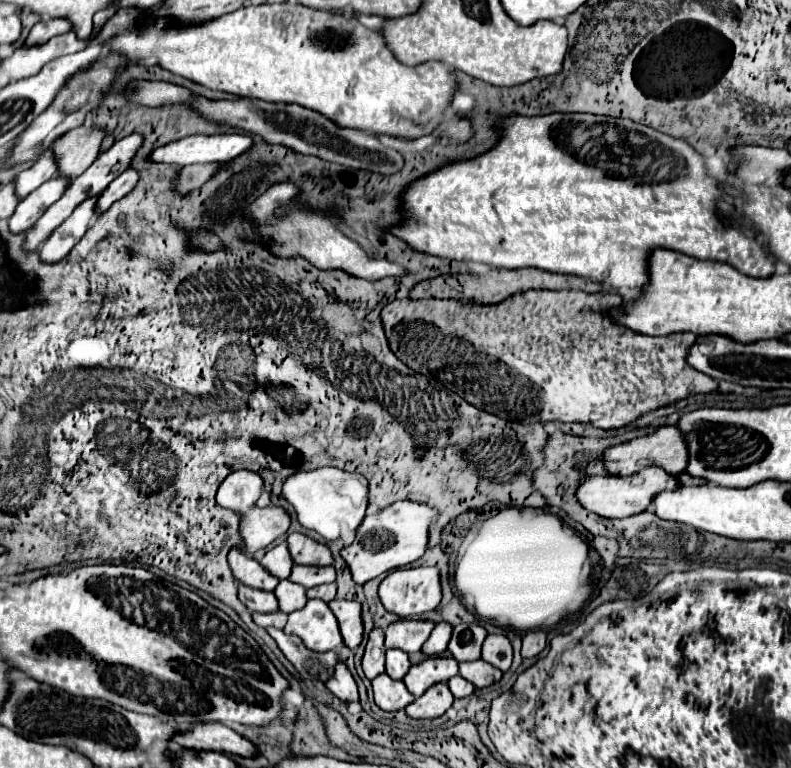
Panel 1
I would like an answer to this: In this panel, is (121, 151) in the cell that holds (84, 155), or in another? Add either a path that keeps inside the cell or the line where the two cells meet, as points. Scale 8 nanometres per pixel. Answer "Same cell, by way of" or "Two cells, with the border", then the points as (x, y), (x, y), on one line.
Two cells, with the border (72, 180), (79, 178), (93, 164), (93, 161), (95, 161), (95, 159), (97, 159), (97, 157), (99, 157), (99, 155), (102, 153)

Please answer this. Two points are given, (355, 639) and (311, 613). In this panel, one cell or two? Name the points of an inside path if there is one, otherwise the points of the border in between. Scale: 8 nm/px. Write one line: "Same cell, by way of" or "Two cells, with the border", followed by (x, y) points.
Two cells, with the border (328, 604), (329, 609), (331, 609), (333, 615), (335, 615), (335, 617), (337, 618), (337, 623), (341, 635), (343, 636), (343, 644)

